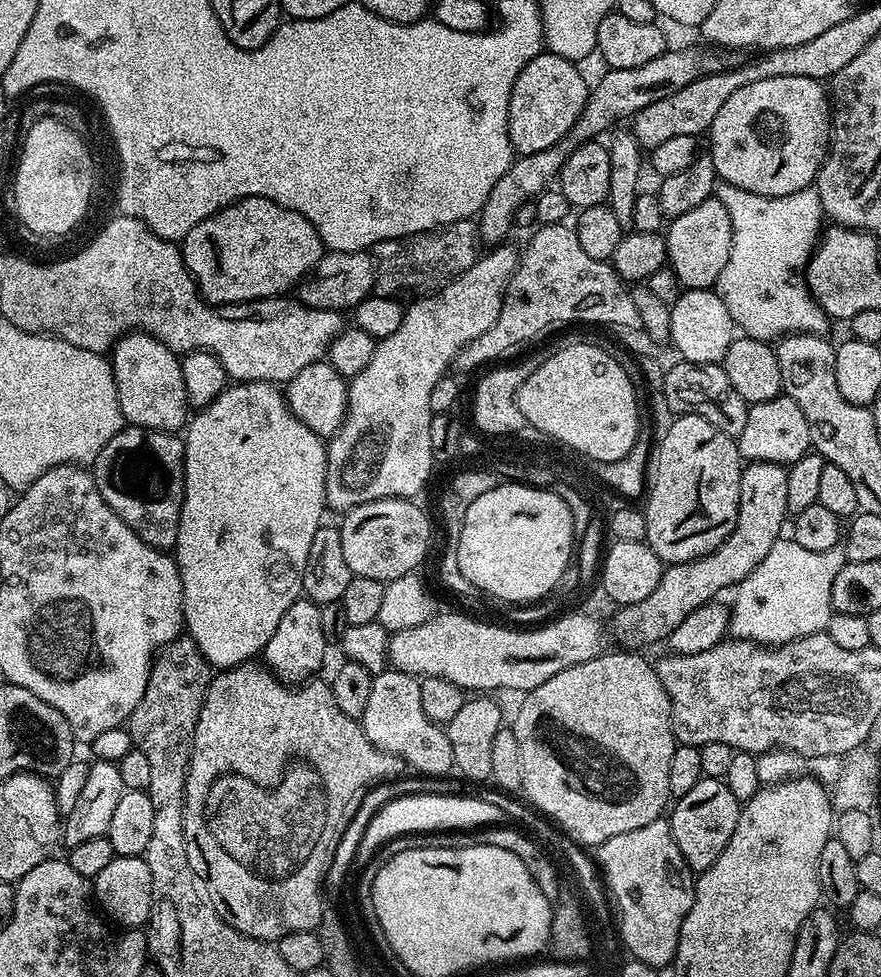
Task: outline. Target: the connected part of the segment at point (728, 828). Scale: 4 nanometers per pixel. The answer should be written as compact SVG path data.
M707 778L700 780L698 786L694 786L694 790L679 797L671 805L670 823L674 842L678 842L678 850L682 850L682 858L693 873L704 872L716 861L718 854L726 850L734 834L734 826L738 826L741 807L741 801L736 800L734 794L730 794L723 780Z

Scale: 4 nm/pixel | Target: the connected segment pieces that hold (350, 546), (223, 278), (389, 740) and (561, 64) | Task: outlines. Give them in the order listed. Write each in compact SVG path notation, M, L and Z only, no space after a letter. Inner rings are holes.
M408 498L395 500L375 500L366 502L357 508L351 508L339 521L338 527L342 538L342 554L346 558L346 566L350 566L353 576L390 581L394 578L413 575L416 567L428 556L428 543L432 540L432 524L422 509Z
M247 196L198 222L184 236L182 251L200 295L217 306L283 297L291 284L299 285L322 260L320 235L311 222L261 196Z
M395 670L372 677L362 723L366 738L370 738L378 750L402 758L409 769L425 776L448 776L453 771L450 738L441 725L426 718L417 677Z
M542 50L518 74L514 82L514 90L510 94L510 110L508 111L508 133L512 143L513 153L526 156L552 147L567 134L571 127L578 122L586 106L590 84L584 81L584 76L575 63L559 57L547 50Z

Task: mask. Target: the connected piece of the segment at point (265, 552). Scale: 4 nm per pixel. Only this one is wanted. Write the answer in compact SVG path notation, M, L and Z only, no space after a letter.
M263 380L236 382L225 388L222 394L218 394L218 398L214 398L214 402L210 402L210 406L199 409L189 419L182 439L184 441L184 501L178 522L174 559L176 569L180 571L180 581L184 591L184 627L187 635L191 636L198 650L207 658L213 669L237 668L239 664L247 664L263 653L274 630L278 630L278 622L282 622L282 614L286 614L286 610L290 610L290 606L301 599L306 574L306 557L310 555L310 542L314 542L314 534L325 523L328 449L321 436L314 434L310 426L306 426L290 411L285 393L275 383Z

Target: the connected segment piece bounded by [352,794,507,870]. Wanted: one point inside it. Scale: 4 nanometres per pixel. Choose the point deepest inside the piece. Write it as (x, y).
(414, 813)

